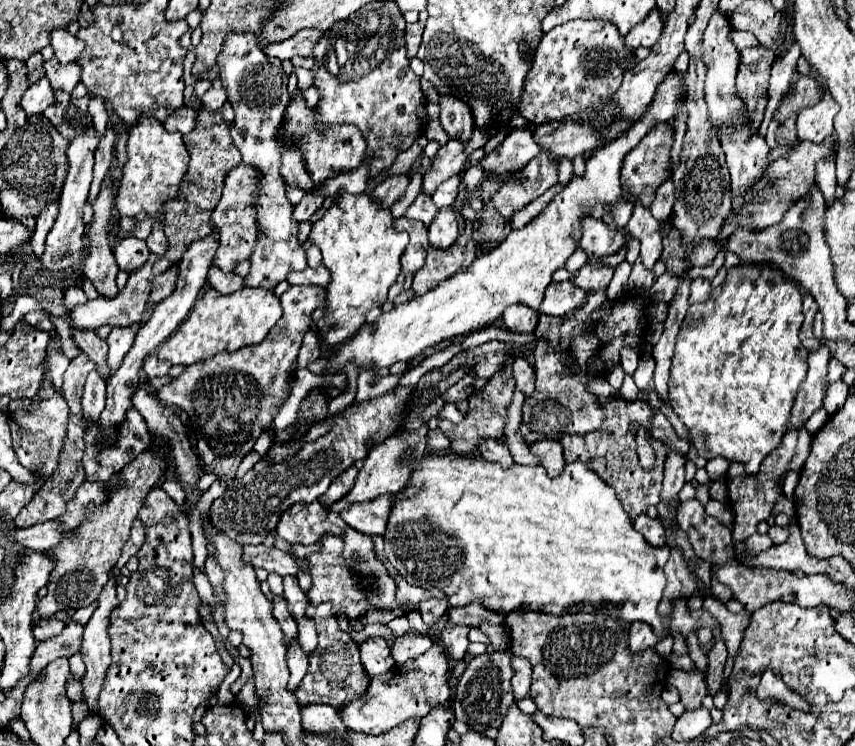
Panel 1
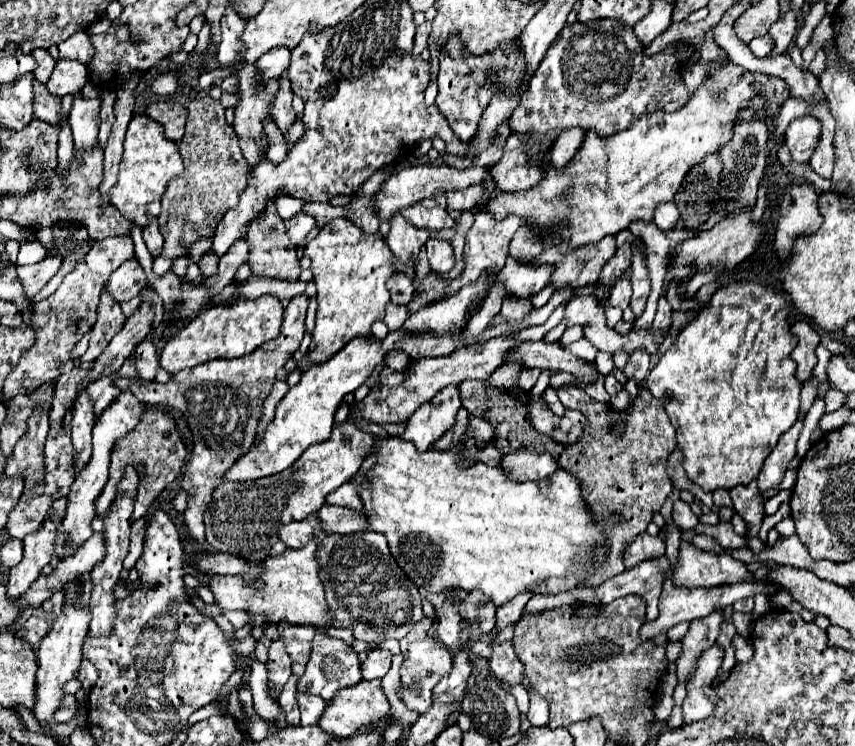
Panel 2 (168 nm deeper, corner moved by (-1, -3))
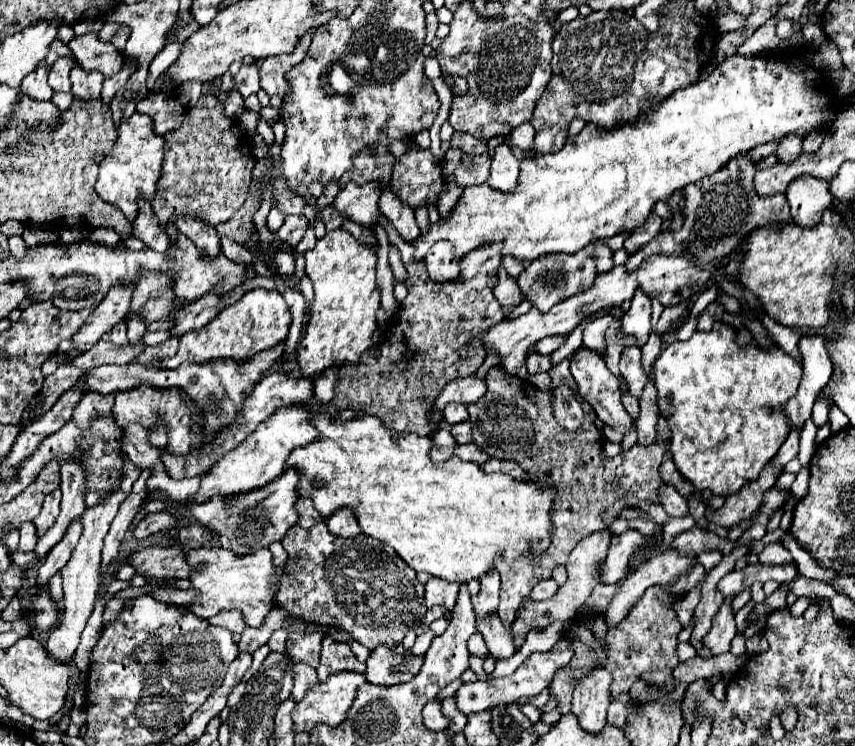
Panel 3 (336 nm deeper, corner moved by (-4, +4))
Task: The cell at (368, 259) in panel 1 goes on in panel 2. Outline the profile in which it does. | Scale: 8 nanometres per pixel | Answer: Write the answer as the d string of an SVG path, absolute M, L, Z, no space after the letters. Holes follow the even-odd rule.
M335 218L305 246L311 260L313 282L317 284L317 324L309 346L311 362L319 364L337 354L355 336L369 336L371 324L383 320L385 306L391 298L387 280L393 276L393 252L387 248L381 232L365 234L347 218Z

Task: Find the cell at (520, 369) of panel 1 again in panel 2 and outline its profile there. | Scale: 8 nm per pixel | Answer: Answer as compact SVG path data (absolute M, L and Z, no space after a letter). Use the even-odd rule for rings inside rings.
M533 368L533 370L521 370L521 374L519 374L519 388L521 388L523 392L529 392L529 390L533 388L533 384L537 382L539 374L541 374L539 368Z

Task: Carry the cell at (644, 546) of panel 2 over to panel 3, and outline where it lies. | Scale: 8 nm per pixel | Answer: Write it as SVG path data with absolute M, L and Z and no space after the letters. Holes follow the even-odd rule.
M624 531L622 535L610 537L608 555L600 567L600 583L618 583L628 575L628 563L634 551L648 543L648 537L638 531Z

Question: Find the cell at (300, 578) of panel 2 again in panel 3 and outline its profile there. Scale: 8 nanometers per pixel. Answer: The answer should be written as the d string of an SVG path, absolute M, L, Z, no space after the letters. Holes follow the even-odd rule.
M202 547L188 551L186 561L190 561L190 565L204 565L204 569L194 571L188 577L190 587L196 589L200 595L190 605L184 605L186 613L194 613L200 619L210 619L222 611L238 611L242 613L246 625L250 627L262 625L264 617L274 605L272 595L276 595L276 589L270 581L274 563L272 553L268 549L260 549L256 553L238 557L222 547Z

